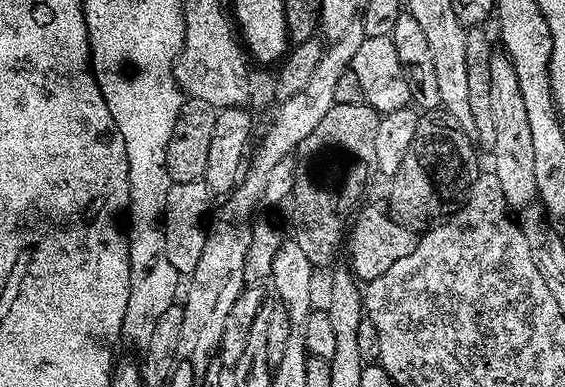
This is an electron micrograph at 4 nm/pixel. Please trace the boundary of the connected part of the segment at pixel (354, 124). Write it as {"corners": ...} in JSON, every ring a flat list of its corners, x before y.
{"corners":[[345,103,329,107,325,119,309,131,309,135,297,146,293,160,295,163,295,182,291,197,295,201,295,233,293,240,297,247,301,247,305,259,316,270,330,270,336,264,335,256,340,256,341,246,345,241,345,234,349,229,349,222,356,216,361,202,364,200,363,192,367,189,367,180,375,169,375,156,377,155,377,123,381,114,373,106,366,103]]}

